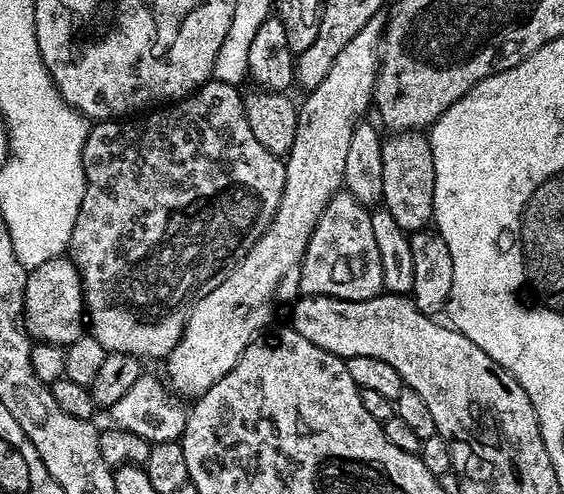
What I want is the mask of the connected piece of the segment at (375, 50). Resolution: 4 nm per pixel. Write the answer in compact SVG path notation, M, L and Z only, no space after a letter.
M378 16L369 21L368 24L361 29L359 36L355 36L355 40L351 40L351 44L347 44L347 48L343 48L343 52L339 52L339 56L335 56L335 64L331 64L331 72L327 72L327 76L323 76L323 84L319 84L313 90L308 91L304 95L305 103L300 103L297 112L297 127L295 128L295 140L291 144L289 153L284 159L285 163L285 183L283 184L283 196L279 200L279 208L275 212L275 216L271 220L271 224L263 232L263 236L259 238L251 248L251 252L247 252L247 256L242 262L234 268L231 276L227 276L227 280L223 280L223 284L219 284L219 288L215 288L215 292L207 292L207 296L203 296L203 300L199 300L189 309L187 317L183 322L183 329L178 337L177 342L173 345L173 349L168 351L167 358L169 363L166 364L165 370L169 373L167 377L168 385L177 394L182 394L188 400L195 400L203 392L207 392L207 388L211 388L211 384L215 384L219 380L223 380L223 376L227 376L227 372L231 372L231 368L235 368L235 364L243 356L243 352L249 345L253 343L253 339L258 337L262 332L268 331L269 326L273 322L273 317L277 314L277 309L280 306L288 307L290 303L298 297L301 278L301 262L304 259L304 254L307 252L307 244L311 240L311 232L316 228L319 216L325 214L327 204L338 194L342 189L345 177L343 176L343 168L347 168L347 151L351 145L351 132L355 130L358 122L366 117L365 114L374 105L373 90L377 86L377 67L379 65L379 51L383 41L383 31L385 29L386 19Z

